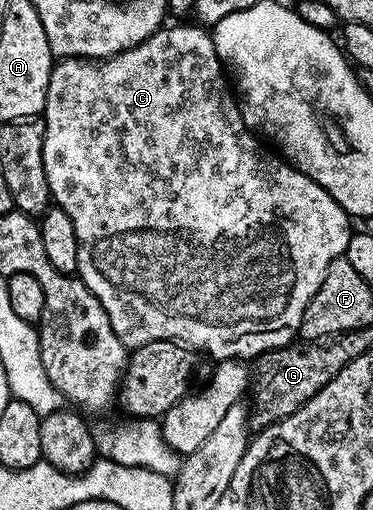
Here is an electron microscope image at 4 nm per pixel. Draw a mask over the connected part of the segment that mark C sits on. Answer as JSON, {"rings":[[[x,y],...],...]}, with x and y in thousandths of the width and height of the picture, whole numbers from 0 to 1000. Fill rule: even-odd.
{"rings":[[[515,47],[469,49],[461,57],[426,55],[378,86],[268,118],[263,124],[236,116],[158,116],[139,125],[126,192],[110,224],[110,243],[115,247],[121,343],[137,369],[145,400],[177,414],[185,429],[206,429],[212,441],[260,441],[255,449],[265,449],[265,453],[271,453],[271,441],[282,441],[282,453],[375,441],[426,443],[426,447],[501,443],[507,449],[576,453],[606,447],[606,418],[630,418],[630,425],[641,425],[641,410],[651,410],[651,386],[716,386],[716,394],[780,394],[780,410],[769,410],[761,418],[791,418],[791,441],[802,441],[802,449],[791,449],[791,441],[780,441],[780,488],[791,488],[791,512],[802,512],[802,535],[812,535],[812,551],[802,551],[802,567],[791,567],[791,582],[812,582],[812,590],[831,590],[823,575],[834,575],[834,567],[861,563],[882,516],[922,502],[930,494],[930,478],[941,467],[936,447],[930,449],[930,439],[936,439],[930,418],[912,410],[903,396],[879,382],[874,371],[858,371],[853,359],[820,343],[807,343],[802,333],[772,322],[767,314],[737,324],[737,347],[727,347],[727,355],[737,355],[737,371],[727,371],[727,355],[716,355],[716,316],[705,316],[718,294],[708,286],[694,286],[692,273],[662,255],[665,239],[657,235],[643,208],[641,214],[630,208],[630,198],[619,192],[617,178],[609,176],[609,159],[598,153],[603,127],[587,102],[576,96],[563,63],[531,47]]]}

